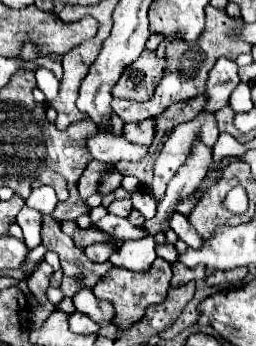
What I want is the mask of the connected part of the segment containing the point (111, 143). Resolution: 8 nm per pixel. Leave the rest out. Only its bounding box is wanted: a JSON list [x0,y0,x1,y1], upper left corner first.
[86,134,148,164]

